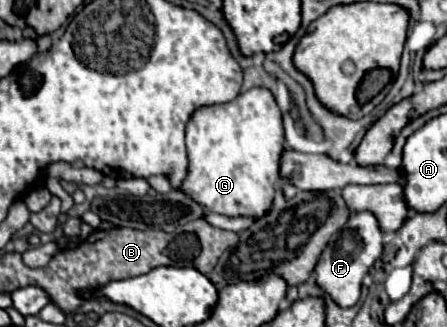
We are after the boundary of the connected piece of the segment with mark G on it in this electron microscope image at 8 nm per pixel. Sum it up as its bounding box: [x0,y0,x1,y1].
[179,88,283,218]

